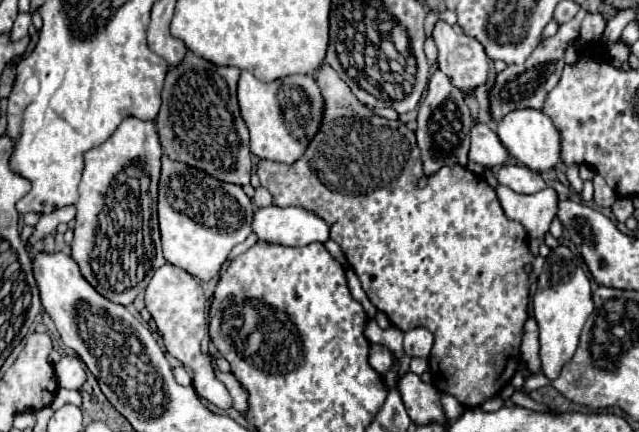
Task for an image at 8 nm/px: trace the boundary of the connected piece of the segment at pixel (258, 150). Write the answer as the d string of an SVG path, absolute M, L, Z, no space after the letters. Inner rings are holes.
M243 71L239 79L239 109L251 133L251 153L259 159L271 159L277 163L295 163L305 153L305 147L313 141L321 127L321 115L325 111L325 99L317 87L315 77L289 75L273 83L259 81L253 73Z

